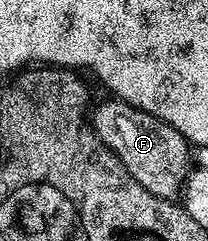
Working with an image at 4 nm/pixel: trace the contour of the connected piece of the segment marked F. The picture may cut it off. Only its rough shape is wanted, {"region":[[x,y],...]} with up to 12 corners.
{"region":[[120,100],[91,129],[156,196],[176,199],[191,143]]}

